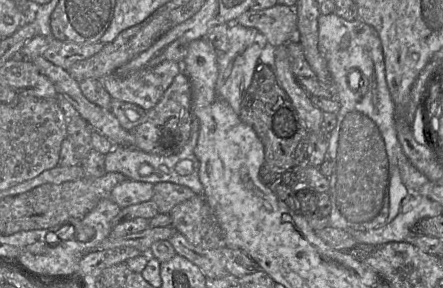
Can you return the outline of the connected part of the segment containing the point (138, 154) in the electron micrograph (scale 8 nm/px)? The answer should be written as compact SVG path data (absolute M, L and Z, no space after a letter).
M192 115L191 134L178 154L161 156L144 152L137 147L115 146L105 155L104 165L106 172L118 172L127 180L157 184L160 182L172 182L192 189L196 195L203 195L204 187L199 179L200 163L194 154L199 137L199 121Z

